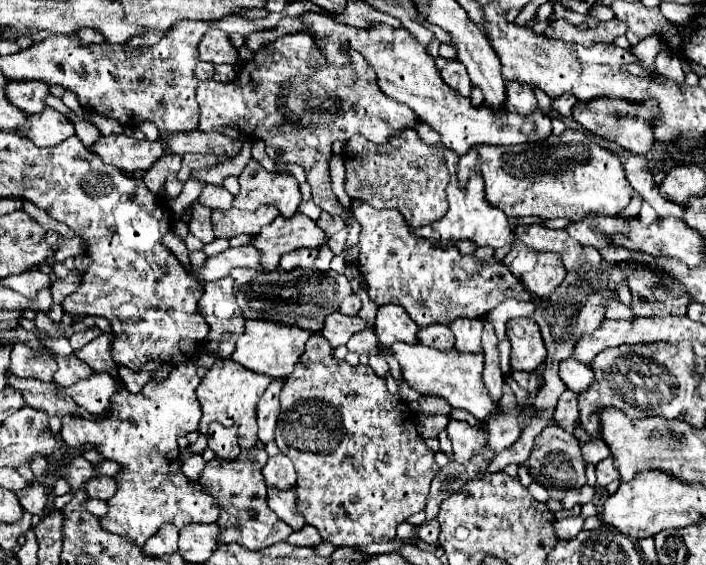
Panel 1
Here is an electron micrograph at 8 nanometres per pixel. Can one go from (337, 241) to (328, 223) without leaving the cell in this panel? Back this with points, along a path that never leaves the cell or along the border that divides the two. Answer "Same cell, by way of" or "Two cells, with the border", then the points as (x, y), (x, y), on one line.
Two cells, with the border (328, 238), (332, 237), (332, 235), (342, 230), (346, 225)

